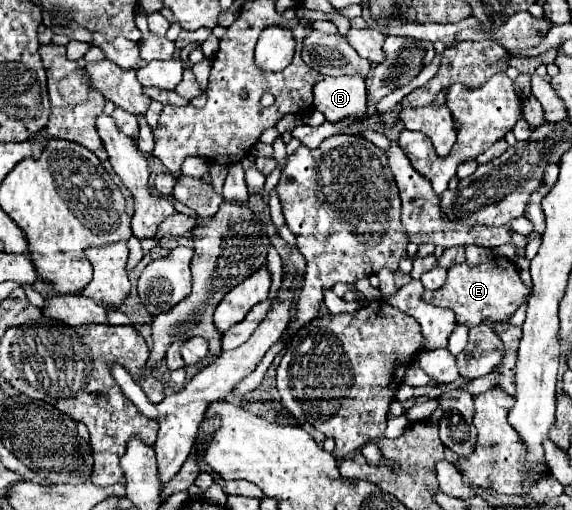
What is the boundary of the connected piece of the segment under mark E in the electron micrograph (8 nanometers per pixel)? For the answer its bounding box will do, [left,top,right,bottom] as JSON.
[423,259,531,397]

